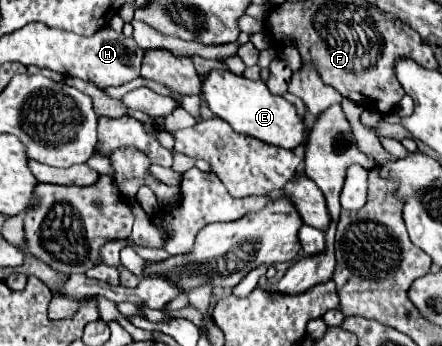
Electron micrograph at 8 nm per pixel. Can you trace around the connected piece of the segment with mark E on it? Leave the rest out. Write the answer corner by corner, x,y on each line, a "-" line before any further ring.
211,70
201,80
201,96
215,116
223,118
235,132
259,138
267,144
293,150
305,142
305,124
297,116
295,106
291,106
283,96
269,92
265,82
253,82
231,70

